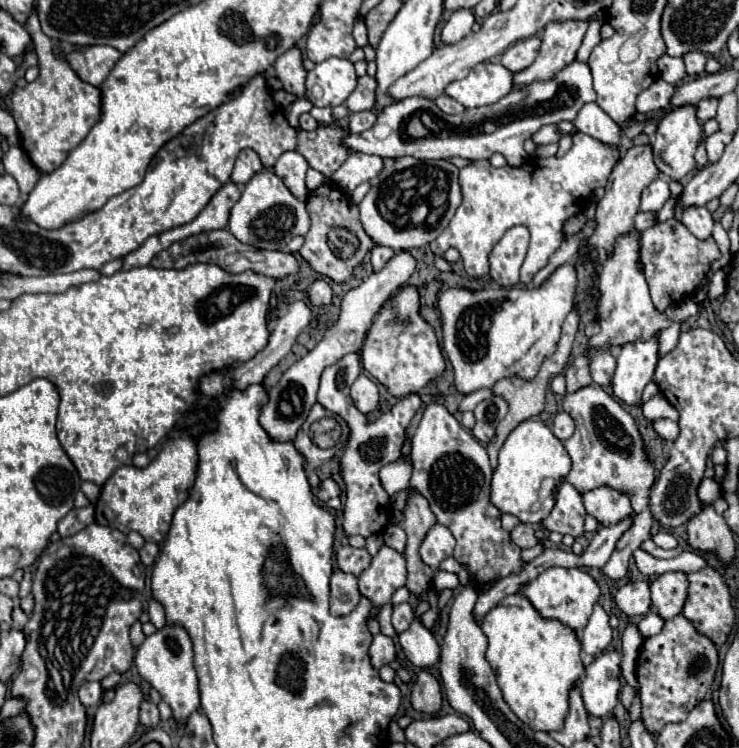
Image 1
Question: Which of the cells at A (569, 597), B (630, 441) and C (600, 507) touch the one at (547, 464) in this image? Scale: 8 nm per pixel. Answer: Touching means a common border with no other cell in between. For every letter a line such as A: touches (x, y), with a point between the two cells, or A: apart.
A: apart
B: touches (570, 460)
C: apart

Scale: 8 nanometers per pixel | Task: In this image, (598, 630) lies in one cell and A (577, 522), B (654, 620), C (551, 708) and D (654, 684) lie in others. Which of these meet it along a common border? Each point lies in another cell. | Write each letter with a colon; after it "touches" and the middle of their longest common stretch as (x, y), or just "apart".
A: apart
B: apart
C: touches (580, 641)
D: apart

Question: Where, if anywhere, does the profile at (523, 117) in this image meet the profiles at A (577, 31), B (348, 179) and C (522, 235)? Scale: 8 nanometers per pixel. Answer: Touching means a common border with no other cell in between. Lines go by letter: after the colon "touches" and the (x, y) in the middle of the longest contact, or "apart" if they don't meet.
A: touches (547, 78)
B: touches (368, 154)
C: apart

